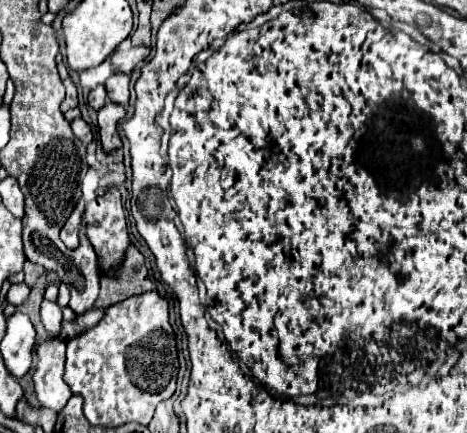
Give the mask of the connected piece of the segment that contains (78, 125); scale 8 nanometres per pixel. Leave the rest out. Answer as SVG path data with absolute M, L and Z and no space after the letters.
M75 118L71 122L71 128L73 128L73 134L83 142L83 144L89 144L93 140L93 134L91 134L91 128L87 126L87 122L83 118Z

